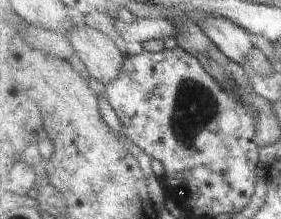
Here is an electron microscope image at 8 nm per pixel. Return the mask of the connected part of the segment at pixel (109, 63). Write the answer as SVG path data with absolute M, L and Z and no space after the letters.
M73 30L73 44L87 68L91 68L92 76L105 85L113 84L115 78L123 74L126 56L121 54L113 38L106 36L103 31L97 31L101 30Z

